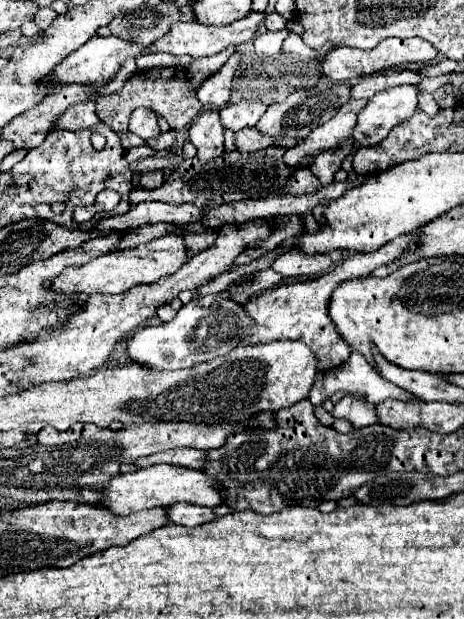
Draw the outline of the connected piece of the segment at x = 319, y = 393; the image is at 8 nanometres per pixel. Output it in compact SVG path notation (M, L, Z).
M352 353L352 355L348 357L348 361L342 363L340 367L336 367L336 369L330 369L330 371L326 371L326 373L324 373L324 371L318 373L318 375L316 375L316 381L314 381L312 389L310 389L308 399L312 401L312 405L322 405L332 393L336 393L336 391L356 393L358 387L360 387L360 395L366 395L366 401L368 401L368 403L380 403L380 401L384 401L384 399L398 399L398 401L414 401L414 399L416 399L412 393L408 393L408 391L396 387L394 383L386 381L374 367L368 365L368 361L366 361L360 353Z

